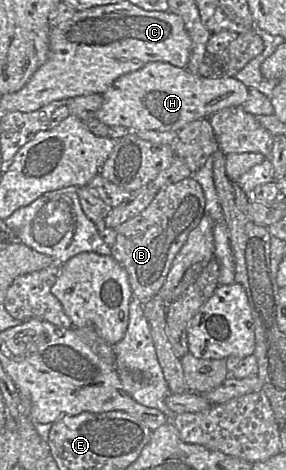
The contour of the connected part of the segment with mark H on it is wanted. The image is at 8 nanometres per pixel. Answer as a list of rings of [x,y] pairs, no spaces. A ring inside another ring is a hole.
[[[156,61],[116,79],[102,94],[103,103],[96,118],[109,127],[122,126],[131,132],[178,130],[223,109],[241,106],[249,90],[235,77],[203,77],[185,68]]]

